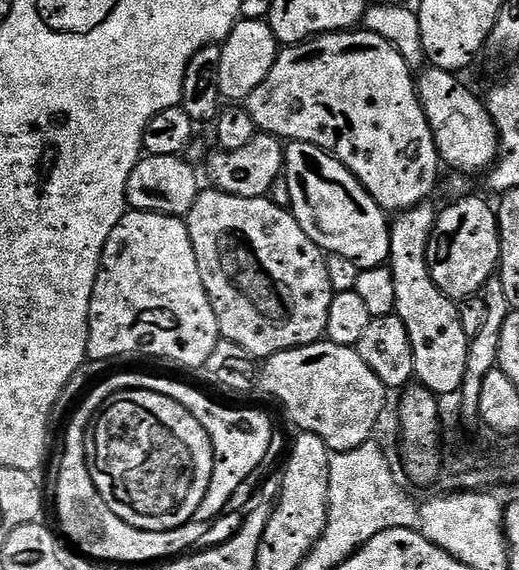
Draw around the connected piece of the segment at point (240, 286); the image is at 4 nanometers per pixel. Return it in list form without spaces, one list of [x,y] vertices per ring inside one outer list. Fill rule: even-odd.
[[[209,187],[206,193],[205,190],[198,192],[191,211],[184,218],[191,235],[191,247],[195,247],[195,263],[199,263],[199,279],[203,279],[207,299],[211,299],[211,311],[215,311],[215,319],[219,323],[222,338],[243,347],[243,351],[247,351],[255,359],[268,359],[285,349],[298,349],[322,340],[327,327],[327,311],[331,311],[331,299],[334,295],[331,287],[331,275],[327,275],[326,254],[309,238],[307,231],[303,231],[303,227],[299,227],[292,212],[284,204],[276,205],[275,202],[269,200],[268,196],[236,197],[230,193],[222,193],[216,187]]]

